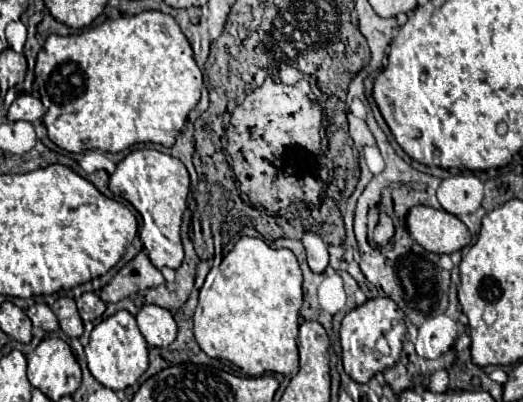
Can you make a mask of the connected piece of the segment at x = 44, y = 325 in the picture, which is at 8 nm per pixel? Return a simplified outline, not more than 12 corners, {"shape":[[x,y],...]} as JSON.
{"shape":[[36,303],[26,311],[33,327],[51,333],[59,321],[45,303]]}

